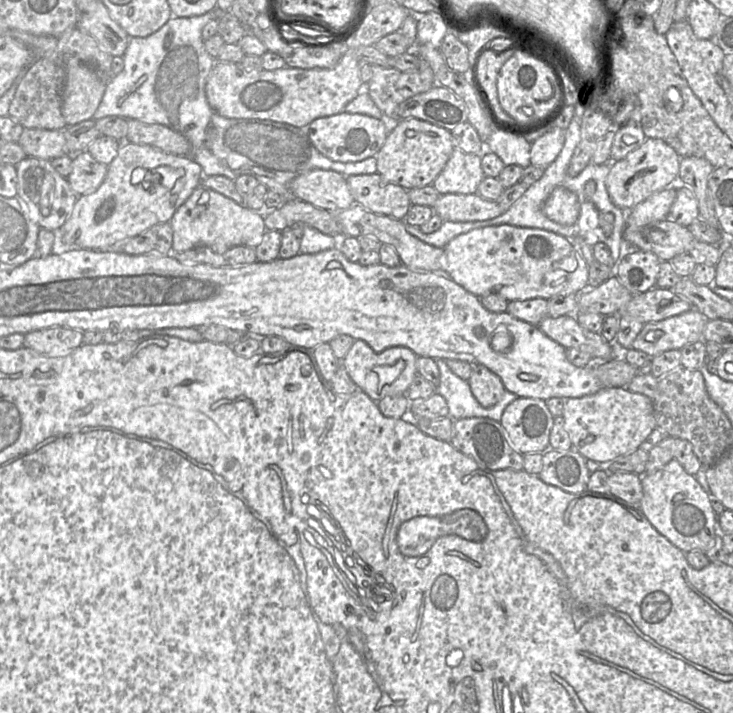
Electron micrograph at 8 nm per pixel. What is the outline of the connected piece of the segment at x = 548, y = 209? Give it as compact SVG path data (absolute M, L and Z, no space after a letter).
M557 186L544 202L542 211L550 220L570 226L578 220L580 204L574 192Z

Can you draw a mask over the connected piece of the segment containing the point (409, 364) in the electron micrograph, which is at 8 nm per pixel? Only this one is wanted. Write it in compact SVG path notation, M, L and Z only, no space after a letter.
M356 339L341 364L358 386L358 391L363 391L377 403L389 395L406 395L417 375L416 360L417 355L407 347L394 346L375 352L364 340Z

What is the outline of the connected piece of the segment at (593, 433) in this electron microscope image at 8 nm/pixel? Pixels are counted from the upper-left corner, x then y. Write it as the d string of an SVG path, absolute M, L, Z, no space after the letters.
M603 387L592 395L568 398L562 416L572 449L598 463L633 453L657 427L652 400L626 387Z

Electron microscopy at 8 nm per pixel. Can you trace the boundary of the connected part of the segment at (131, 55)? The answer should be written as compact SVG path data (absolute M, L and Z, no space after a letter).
M216 8L199 16L171 17L159 30L147 37L130 37L122 56L124 68L108 81L92 119L97 121L107 116L119 116L147 124L165 125L181 133L190 142L189 157L201 166L203 177L220 175L235 181L241 175L252 175L270 191L278 193L284 201L294 198L290 182L314 169L336 171L345 177L377 172L375 157L356 163L337 162L325 157L313 145L305 127L270 120L225 118L213 110L206 98L205 85L216 59L206 51L202 37L204 26L213 19L217 19Z

